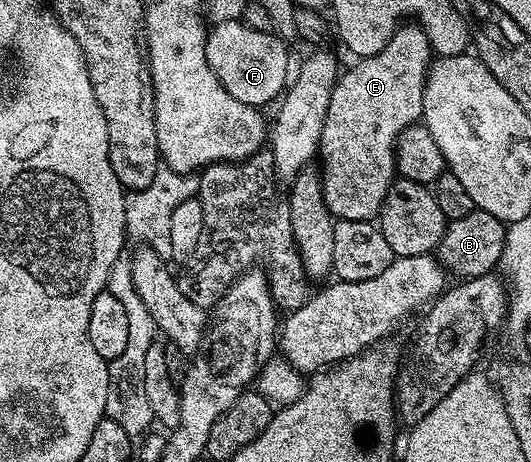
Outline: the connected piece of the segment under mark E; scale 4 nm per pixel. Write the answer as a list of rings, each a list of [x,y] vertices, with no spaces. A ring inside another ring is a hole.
[[[400,24],[391,39],[377,54],[360,58],[357,66],[341,73],[332,89],[326,120],[322,124],[318,145],[318,173],[322,196],[328,211],[336,220],[372,220],[377,217],[388,187],[394,181],[396,137],[407,126],[419,123],[424,113],[424,81],[434,53],[427,32],[417,24]]]

